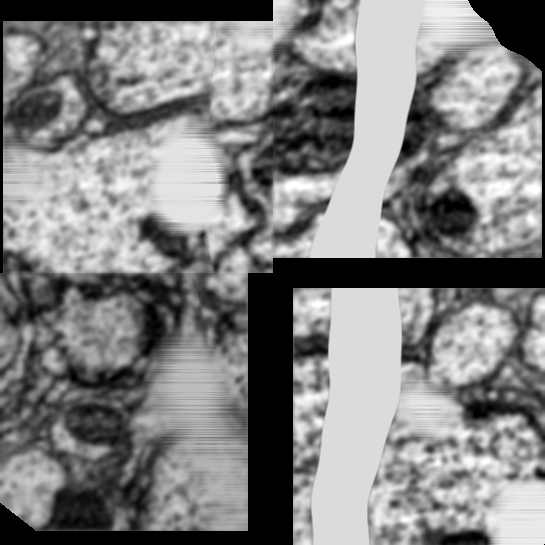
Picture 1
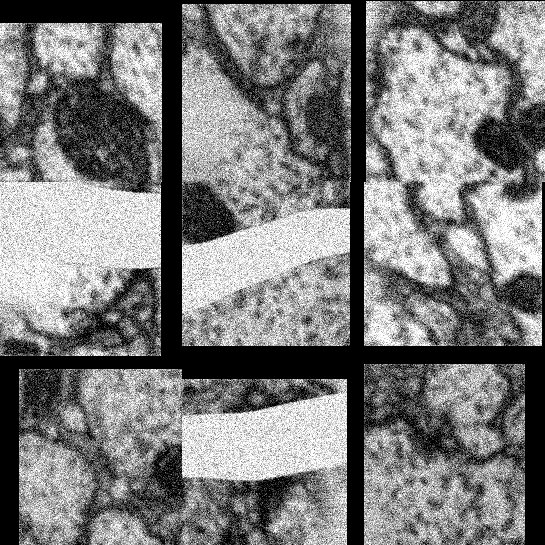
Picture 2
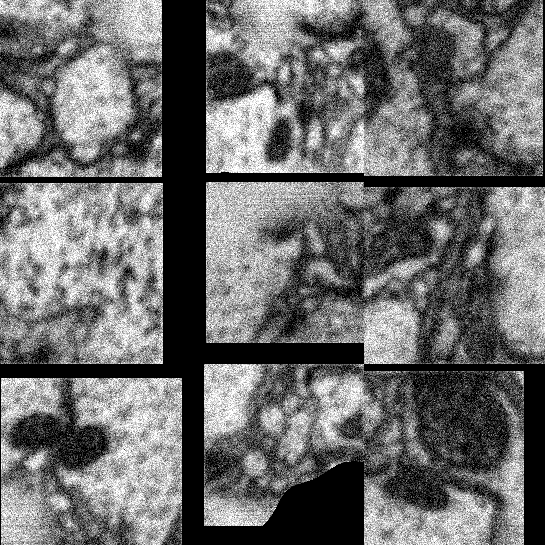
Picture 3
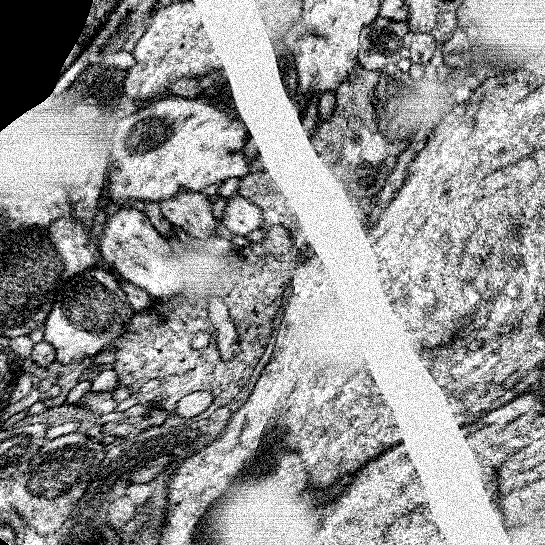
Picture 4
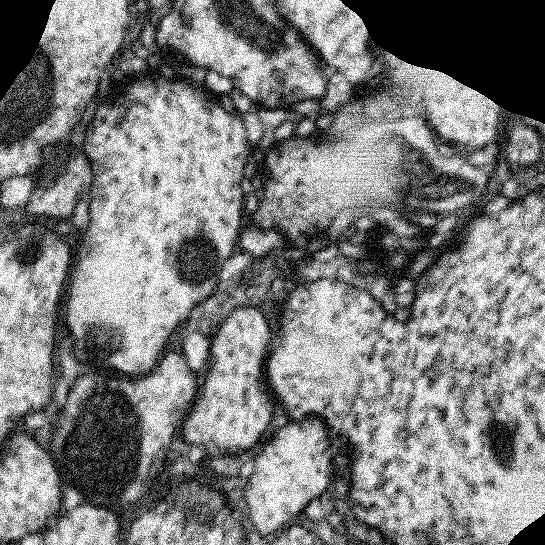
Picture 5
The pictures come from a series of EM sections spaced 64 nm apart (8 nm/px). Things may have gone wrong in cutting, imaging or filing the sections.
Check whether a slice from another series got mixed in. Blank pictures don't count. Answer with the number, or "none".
4

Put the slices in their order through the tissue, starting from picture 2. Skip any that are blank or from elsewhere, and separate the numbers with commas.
2, 1, 3, 5

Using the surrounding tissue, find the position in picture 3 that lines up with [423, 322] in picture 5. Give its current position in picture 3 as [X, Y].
[111, 321]

